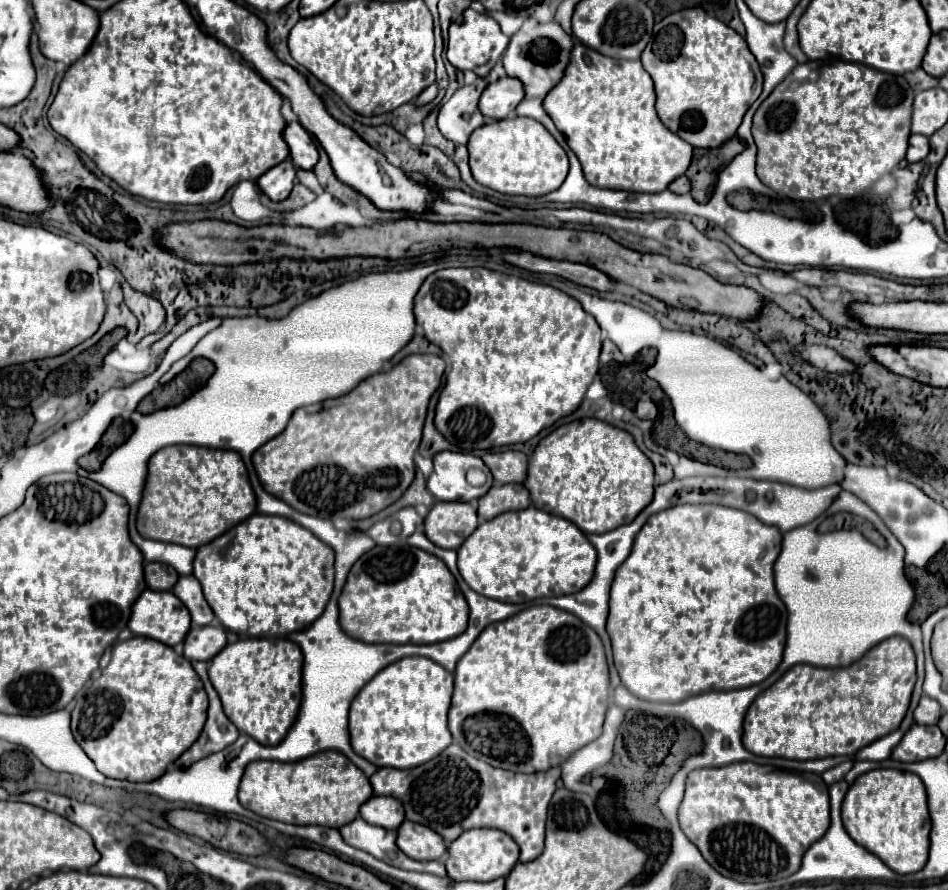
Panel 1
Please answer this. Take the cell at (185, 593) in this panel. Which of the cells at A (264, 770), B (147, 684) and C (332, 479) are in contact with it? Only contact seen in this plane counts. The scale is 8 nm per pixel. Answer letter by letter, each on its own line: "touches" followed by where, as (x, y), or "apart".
A: apart
B: apart
C: apart

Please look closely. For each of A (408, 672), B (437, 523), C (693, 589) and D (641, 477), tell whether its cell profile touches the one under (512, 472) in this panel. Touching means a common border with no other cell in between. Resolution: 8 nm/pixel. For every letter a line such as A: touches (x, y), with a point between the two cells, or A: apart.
A: apart
B: apart
C: apart
D: touches (526, 469)

